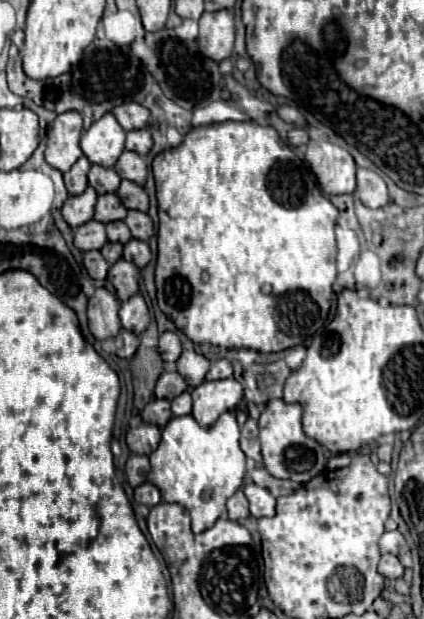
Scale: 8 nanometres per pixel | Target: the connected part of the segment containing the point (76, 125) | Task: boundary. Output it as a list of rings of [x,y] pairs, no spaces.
[[[71,110],[59,114],[47,134],[45,160],[53,168],[67,172],[83,156],[83,150],[79,146],[81,132],[83,132],[83,120],[79,112]]]

